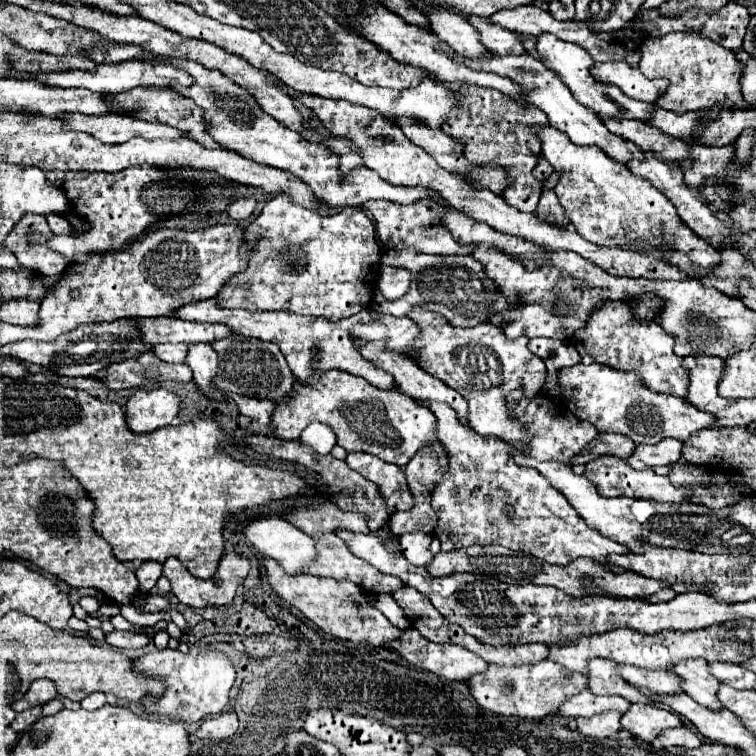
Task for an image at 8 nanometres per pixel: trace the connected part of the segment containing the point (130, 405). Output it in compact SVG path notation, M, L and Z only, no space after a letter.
M136 390L126 402L126 424L134 434L154 432L174 422L180 398L170 390Z

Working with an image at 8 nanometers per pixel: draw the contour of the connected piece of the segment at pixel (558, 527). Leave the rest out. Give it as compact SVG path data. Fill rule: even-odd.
M418 402L420 406L430 408L436 416L436 432L438 440L446 446L450 454L450 472L444 476L444 480L436 486L432 496L432 506L438 512L438 528L434 534L442 542L442 552L466 548L472 544L498 544L504 548L510 548L514 552L532 554L548 564L556 566L568 566L576 558L592 558L608 572L618 572L616 566L608 562L610 554L626 554L626 546L598 534L598 530L586 526L582 518L578 518L576 510L564 498L562 492L558 492L538 470L530 466L518 466L516 462L510 462L510 446L506 442L498 442L498 438L482 438L480 434L474 434L474 430L466 430L462 422L458 422L458 416L454 414L452 406L446 406L444 402ZM514 510L514 518L510 520L508 514Z

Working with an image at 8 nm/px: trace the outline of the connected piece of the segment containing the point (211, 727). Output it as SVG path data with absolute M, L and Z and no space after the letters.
M224 712L212 718L206 718L202 726L198 728L196 736L198 738L208 738L208 740L226 740L238 730L238 718L234 712Z

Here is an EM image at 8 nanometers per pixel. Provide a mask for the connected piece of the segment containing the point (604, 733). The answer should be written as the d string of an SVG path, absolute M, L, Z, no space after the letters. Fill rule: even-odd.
M606 712L590 718L578 718L578 732L584 736L594 736L594 738L608 738L620 730L620 718L622 714L618 712Z

